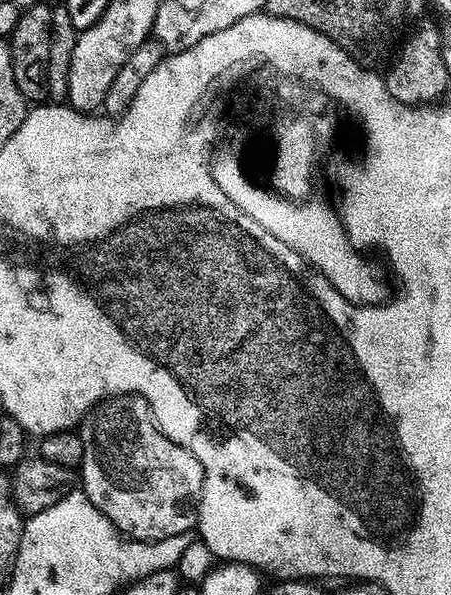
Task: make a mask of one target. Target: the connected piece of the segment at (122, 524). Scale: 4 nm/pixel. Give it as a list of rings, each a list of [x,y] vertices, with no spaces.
[[[136,394],[110,396],[85,415],[79,431],[83,438],[80,487],[124,536],[158,540],[196,529],[205,471],[186,448],[163,434],[144,398]]]

